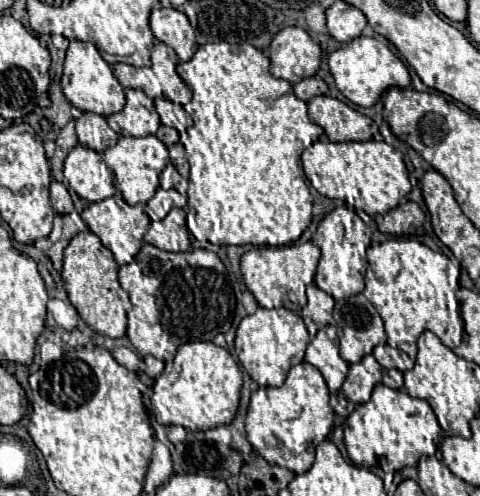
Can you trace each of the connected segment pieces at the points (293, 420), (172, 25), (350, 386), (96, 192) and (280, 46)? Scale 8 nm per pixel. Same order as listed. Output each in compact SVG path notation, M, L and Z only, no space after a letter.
M302 362L290 368L282 386L260 388L252 394L246 416L246 434L254 450L270 464L288 468L294 474L304 474L314 462L316 446L328 438L332 424L334 410L328 404L328 386L318 368Z
M154 8L150 14L150 28L154 36L168 44L182 62L190 60L196 50L196 34L186 14L174 8Z
M364 356L360 362L352 364L350 370L348 370L348 376L342 384L342 394L356 402L356 404L362 404L362 402L368 402L374 386L382 380L382 368L380 364L376 362L374 356Z
M80 144L64 160L64 178L68 188L88 202L100 202L114 194L114 174L106 168L98 152Z
M290 26L280 30L270 44L270 74L274 78L288 80L290 84L298 84L304 78L316 74L322 48L312 42L308 32L298 26Z

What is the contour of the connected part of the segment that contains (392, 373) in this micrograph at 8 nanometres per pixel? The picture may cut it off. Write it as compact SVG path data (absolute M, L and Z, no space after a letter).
M384 370L384 380L382 380L384 386L390 386L390 388L402 388L402 372L400 370Z

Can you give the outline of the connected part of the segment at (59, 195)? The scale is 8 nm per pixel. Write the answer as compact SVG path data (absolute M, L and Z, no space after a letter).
M56 180L50 186L50 202L58 214L70 214L74 210L72 198L70 198L66 186L62 182L56 182Z

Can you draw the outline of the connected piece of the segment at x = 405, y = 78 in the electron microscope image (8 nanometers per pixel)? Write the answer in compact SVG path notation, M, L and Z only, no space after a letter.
M358 36L346 46L338 48L328 56L328 66L330 72L336 80L338 90L358 106L374 106L378 98L382 96L384 90L388 88L408 88L410 86L410 74L404 62L380 40L368 38L368 36Z

